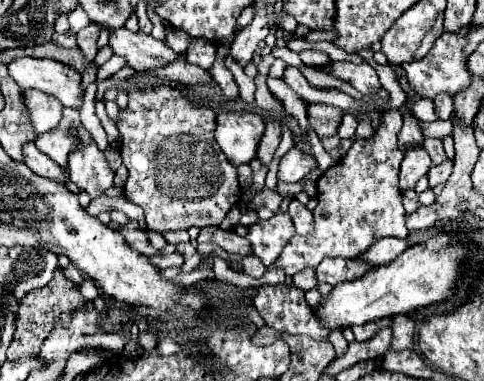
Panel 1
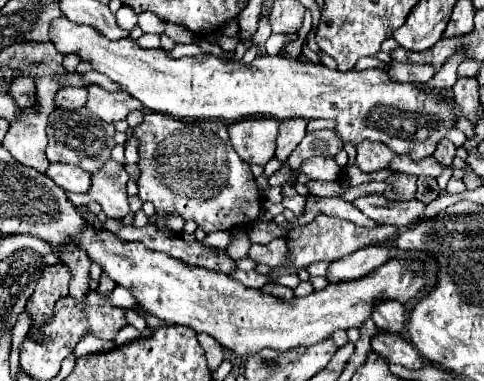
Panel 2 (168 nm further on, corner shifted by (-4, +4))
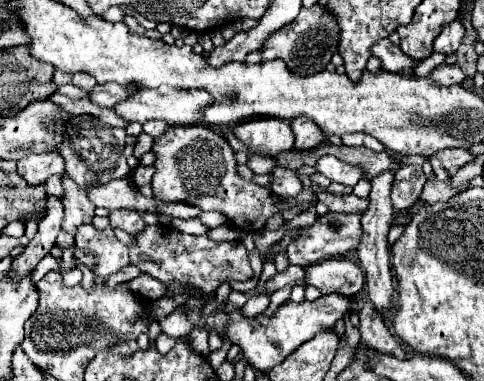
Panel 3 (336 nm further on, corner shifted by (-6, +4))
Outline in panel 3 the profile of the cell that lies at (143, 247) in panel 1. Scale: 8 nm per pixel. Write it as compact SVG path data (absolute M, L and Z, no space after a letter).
M164 224L146 226L132 238L130 262L164 284L180 280L180 284L200 288L202 292L214 292L226 280L248 280L252 276L248 252L236 242L212 242L208 236L188 236Z

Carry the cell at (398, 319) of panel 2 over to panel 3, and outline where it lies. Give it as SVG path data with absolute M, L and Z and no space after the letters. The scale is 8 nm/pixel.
M384 172L372 180L372 192L370 192L370 206L368 212L362 214L360 224L362 224L362 238L358 244L358 256L360 256L360 266L366 272L366 282L368 282L368 296L374 304L374 308L380 314L388 314L394 308L394 288L392 288L392 270L390 270L390 252L388 252L388 240L386 234L390 230L392 222L392 202L390 202L390 188L392 188L394 172Z

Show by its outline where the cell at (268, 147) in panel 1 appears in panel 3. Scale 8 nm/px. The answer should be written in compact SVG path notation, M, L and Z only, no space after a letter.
M300 116L300 118L292 120L290 126L292 126L292 132L296 136L294 150L304 152L304 150L310 150L310 148L314 148L314 146L318 146L322 142L324 134L320 132L320 128L316 128L316 124L312 124L312 120Z

